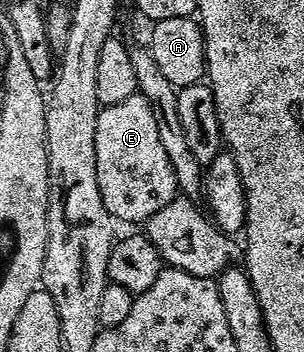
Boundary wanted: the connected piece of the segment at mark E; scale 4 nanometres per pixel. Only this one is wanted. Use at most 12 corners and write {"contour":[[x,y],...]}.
{"contour":[[149,101],[100,110],[99,196],[142,224],[177,197]]}

